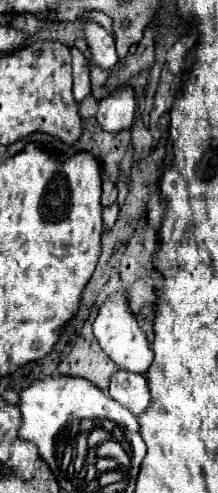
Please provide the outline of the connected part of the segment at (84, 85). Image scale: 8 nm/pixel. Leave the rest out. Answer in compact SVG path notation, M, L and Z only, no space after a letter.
M72 48L72 68L74 68L74 98L82 102L90 96L90 66L78 48Z

